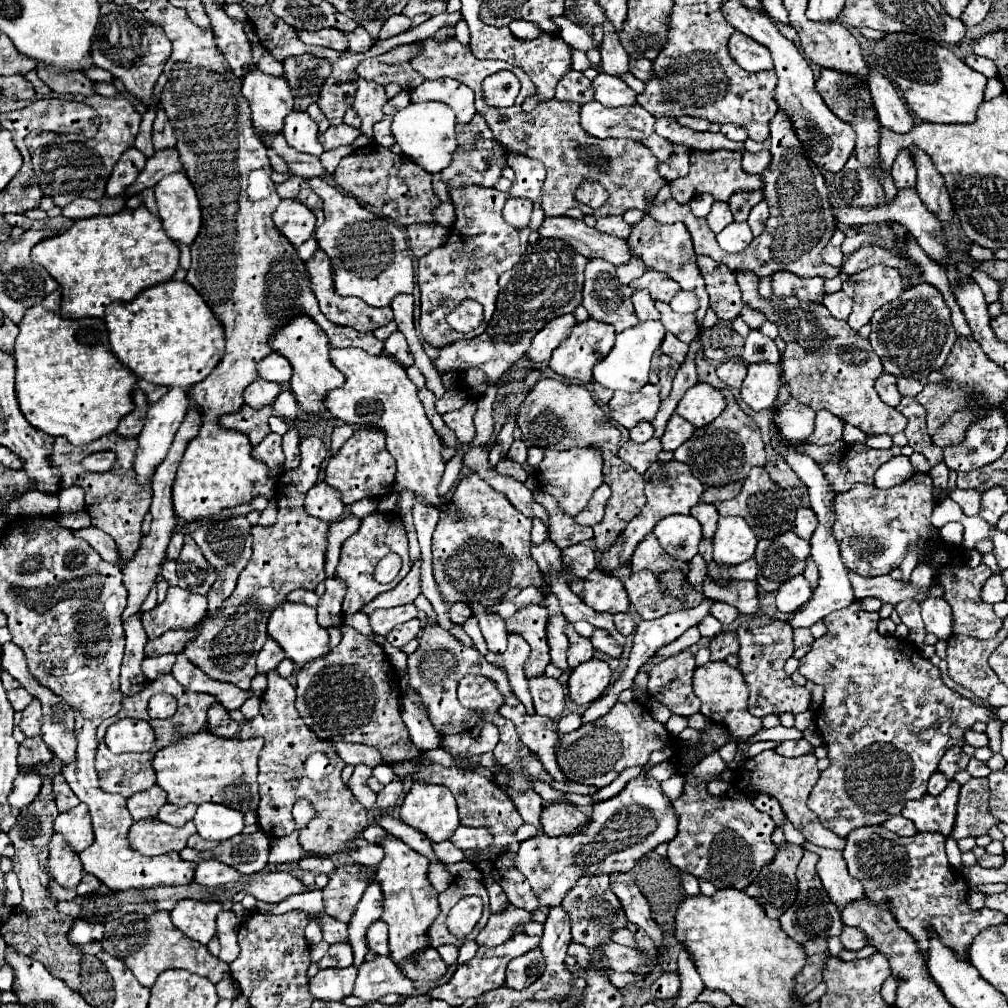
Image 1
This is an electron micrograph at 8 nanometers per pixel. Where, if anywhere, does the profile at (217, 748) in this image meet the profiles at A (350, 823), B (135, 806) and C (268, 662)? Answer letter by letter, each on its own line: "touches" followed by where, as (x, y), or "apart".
A: touches (257, 764)
B: touches (164, 790)
C: apart

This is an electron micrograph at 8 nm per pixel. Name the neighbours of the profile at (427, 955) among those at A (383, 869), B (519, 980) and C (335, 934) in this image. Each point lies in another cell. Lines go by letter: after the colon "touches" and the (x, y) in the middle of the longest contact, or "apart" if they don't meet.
A: touches (414, 954)
B: apart
C: apart

